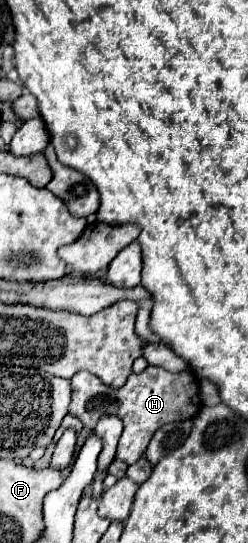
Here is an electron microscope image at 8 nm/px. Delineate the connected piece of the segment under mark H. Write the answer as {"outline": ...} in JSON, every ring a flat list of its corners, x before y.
{"outline":[[151,365,141,373,131,373,121,389,105,385,99,377,91,375,89,371,79,371,71,379,71,389,73,389,73,399,69,405,69,413,75,415,83,423,83,427,93,431,103,415,115,415,123,421,123,435,119,439,117,459,125,461,127,465,139,461,139,457,145,453,151,437,159,427,175,421,193,419,201,407,199,385,193,373,189,371,171,373,163,367,151,367]]}

